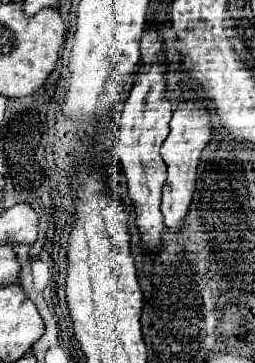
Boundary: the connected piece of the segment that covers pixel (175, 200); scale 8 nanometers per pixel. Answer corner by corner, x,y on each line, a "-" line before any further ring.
178,104
178,108
174,110
174,116
172,116
172,122
170,122
170,134
160,148
162,160
168,170
168,178
162,188
162,214
164,214
164,224
174,234
176,234
176,230
180,230
180,226
188,214
188,206
192,202
192,194
196,188
198,160
200,160
202,150
210,142
210,136
212,136
212,120
210,120
210,114
206,112
206,108
202,104

